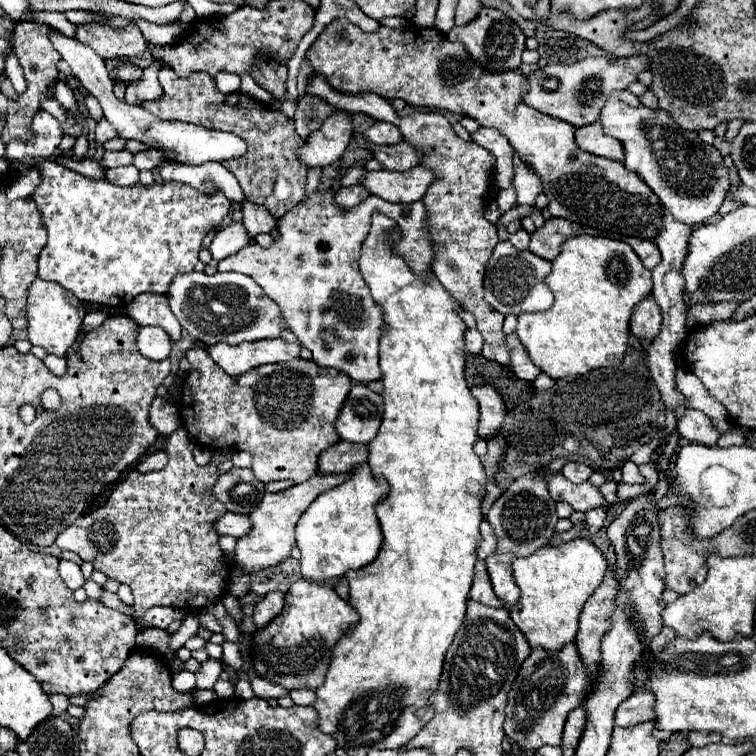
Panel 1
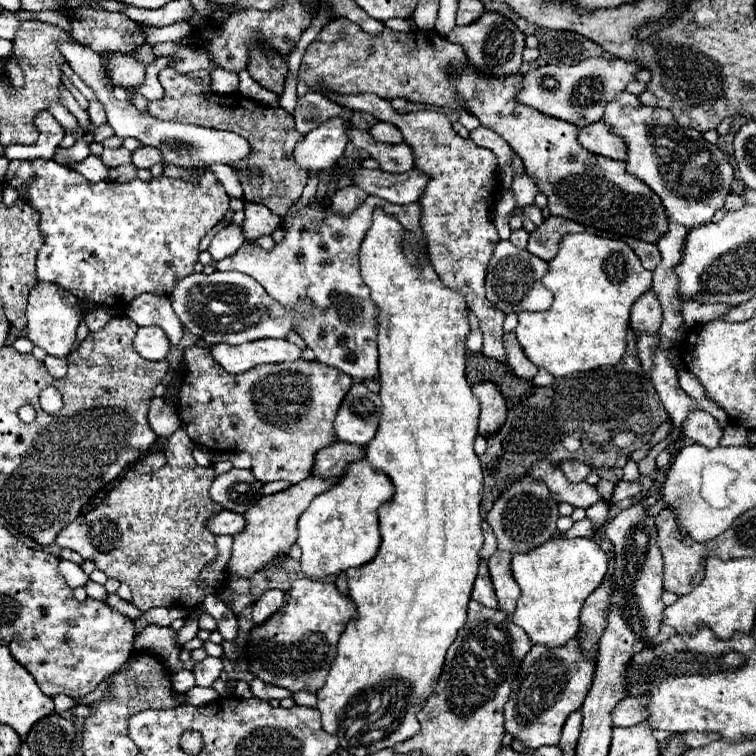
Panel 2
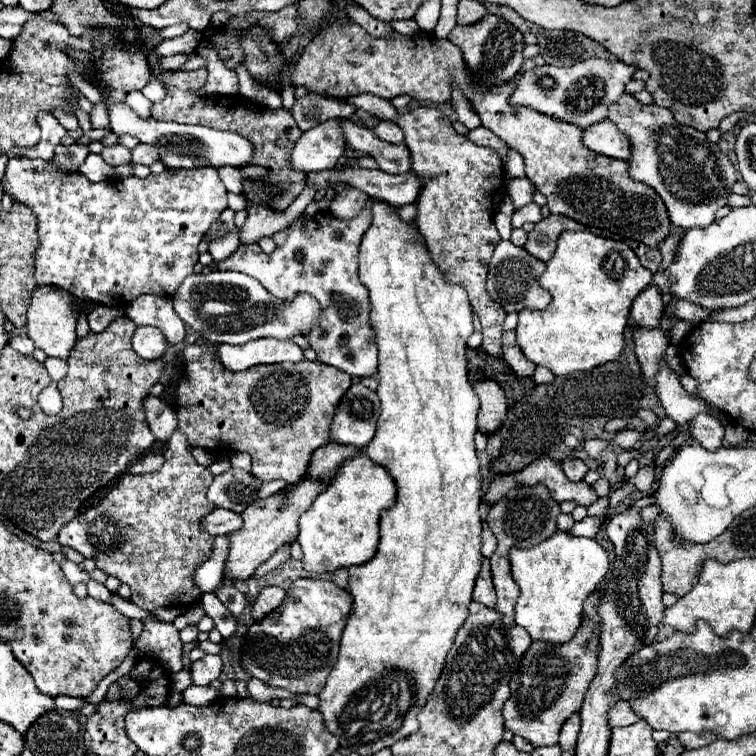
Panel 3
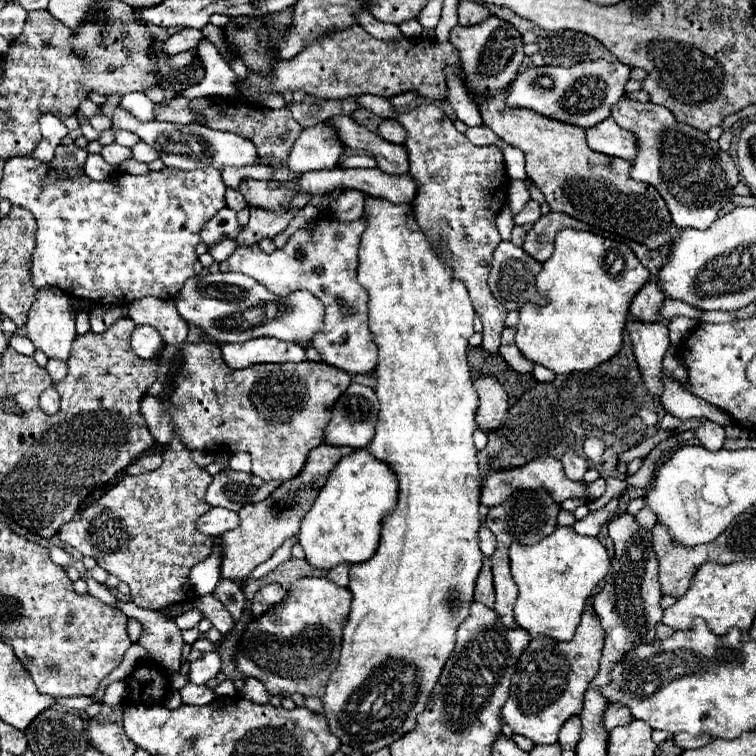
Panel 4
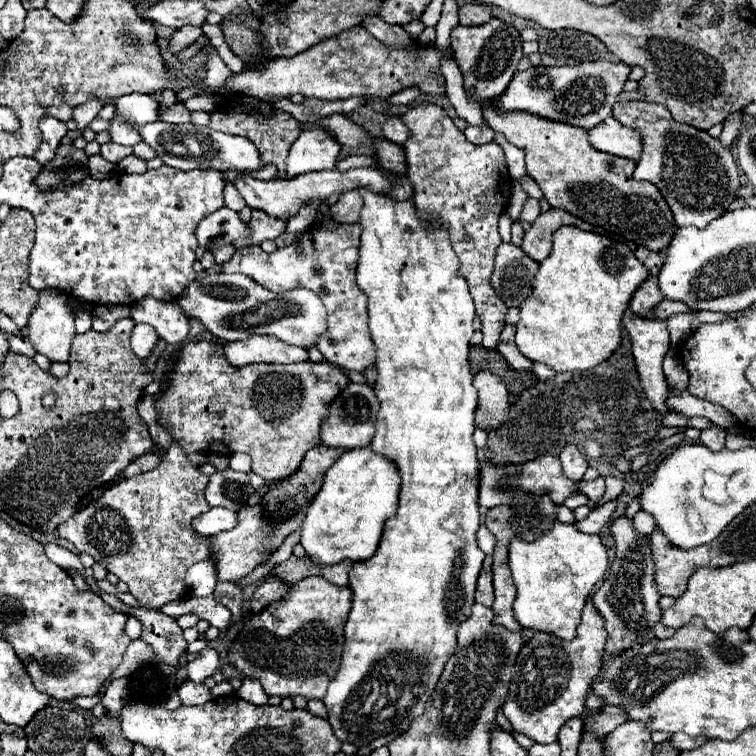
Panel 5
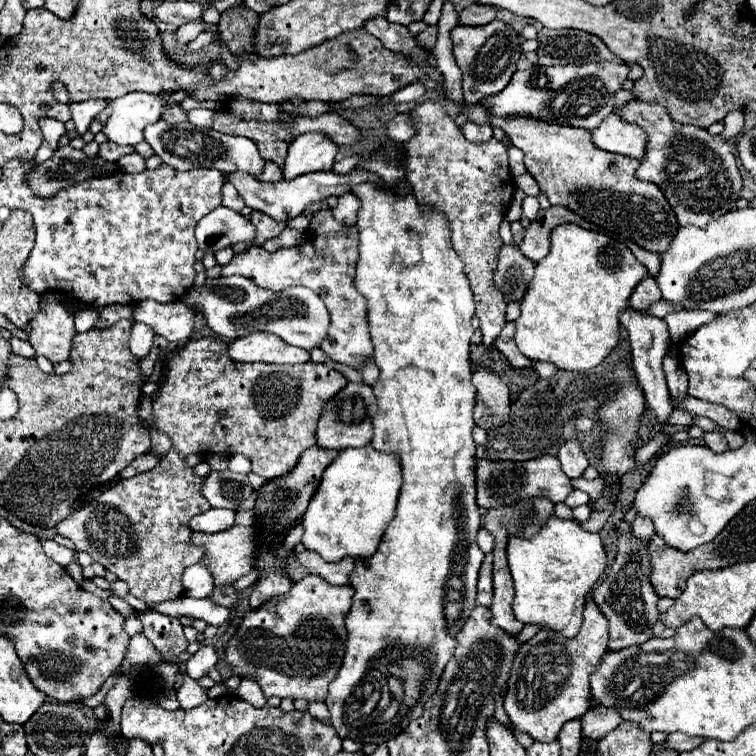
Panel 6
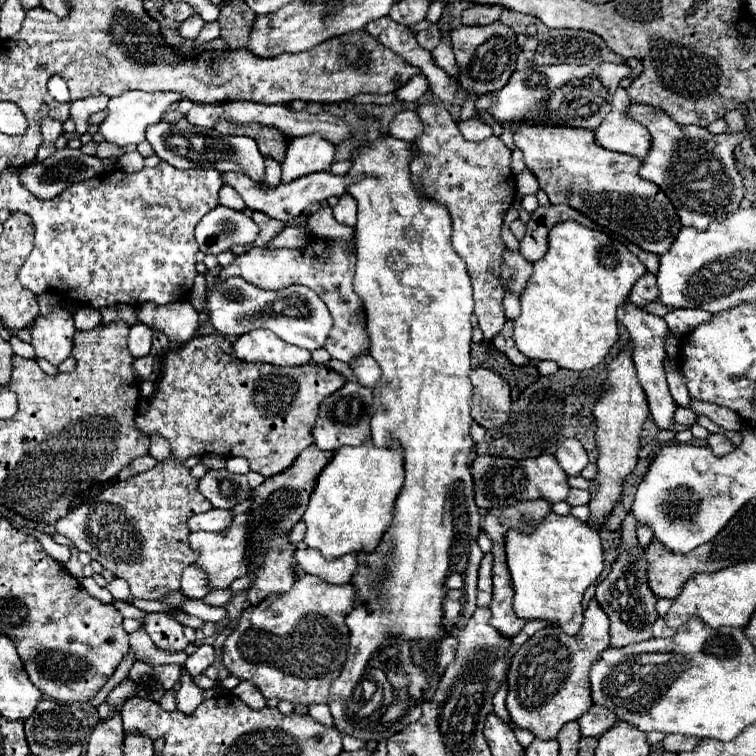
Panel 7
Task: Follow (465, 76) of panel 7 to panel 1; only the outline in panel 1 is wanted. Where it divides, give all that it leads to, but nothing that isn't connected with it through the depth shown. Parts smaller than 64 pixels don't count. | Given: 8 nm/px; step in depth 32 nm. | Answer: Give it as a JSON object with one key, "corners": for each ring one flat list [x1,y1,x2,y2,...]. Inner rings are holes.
{"corners":[[482,8,482,12,476,16,466,26,454,26,448,34,448,40,452,42,462,42,466,52,472,56,474,62,478,62,484,70,490,72,508,72,508,70,518,70,522,64,522,52,524,52,524,32,518,28,518,24,510,18,506,18,500,10,492,8]]}

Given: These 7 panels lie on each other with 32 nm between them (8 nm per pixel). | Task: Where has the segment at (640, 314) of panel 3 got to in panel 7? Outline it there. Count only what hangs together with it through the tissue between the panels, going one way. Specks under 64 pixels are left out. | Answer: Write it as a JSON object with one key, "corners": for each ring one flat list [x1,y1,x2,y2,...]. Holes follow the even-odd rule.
{"corners":[[646,272,634,286,632,292,628,296,630,302,634,302,636,306,644,306,646,302,654,302,658,298,658,288,656,288,656,276]]}

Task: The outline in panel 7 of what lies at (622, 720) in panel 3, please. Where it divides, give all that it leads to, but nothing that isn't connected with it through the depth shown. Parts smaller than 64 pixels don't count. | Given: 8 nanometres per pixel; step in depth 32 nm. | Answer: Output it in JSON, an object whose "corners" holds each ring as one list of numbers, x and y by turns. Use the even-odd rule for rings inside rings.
{"corners":[[592,706,588,712,584,712,584,716,578,718,582,736,594,736,594,738,612,728,616,722,618,722,616,716,602,706]]}

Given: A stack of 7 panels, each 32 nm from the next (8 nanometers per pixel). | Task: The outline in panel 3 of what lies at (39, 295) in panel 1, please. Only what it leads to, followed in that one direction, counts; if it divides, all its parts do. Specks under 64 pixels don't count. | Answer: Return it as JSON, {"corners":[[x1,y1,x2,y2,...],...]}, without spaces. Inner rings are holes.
{"corners":[[40,286,32,294,32,304,28,308,26,334,34,342,36,348,46,352,46,356,66,360,76,342,76,318,78,318,78,310,74,306,72,294,68,294,56,286]]}

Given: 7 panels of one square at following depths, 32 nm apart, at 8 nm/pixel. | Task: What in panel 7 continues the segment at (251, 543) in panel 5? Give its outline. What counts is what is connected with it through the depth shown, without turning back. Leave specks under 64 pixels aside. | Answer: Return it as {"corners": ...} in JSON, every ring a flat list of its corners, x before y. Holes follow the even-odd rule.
{"corners":[[238,514,234,516,232,524,224,528,222,532,194,532,190,534,190,548,198,554,198,560,192,564,206,572,208,578,208,592,214,590,224,590,228,588,236,578,248,574,246,566,246,520,248,514]]}

